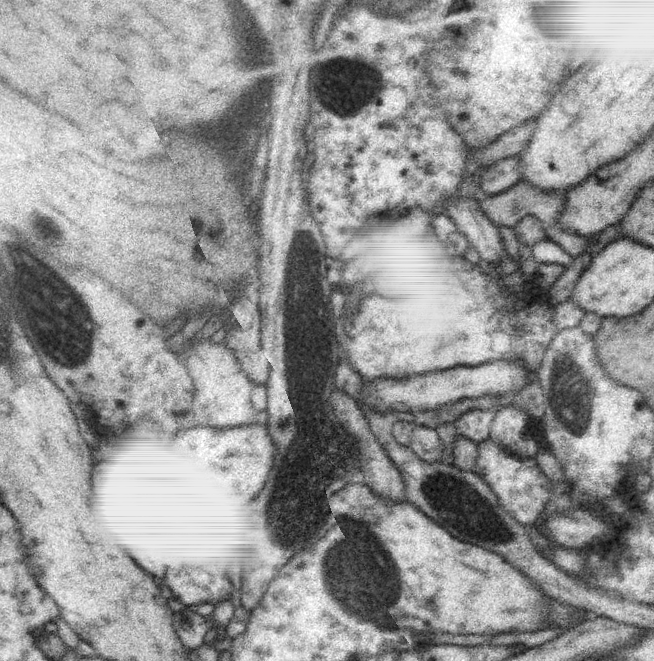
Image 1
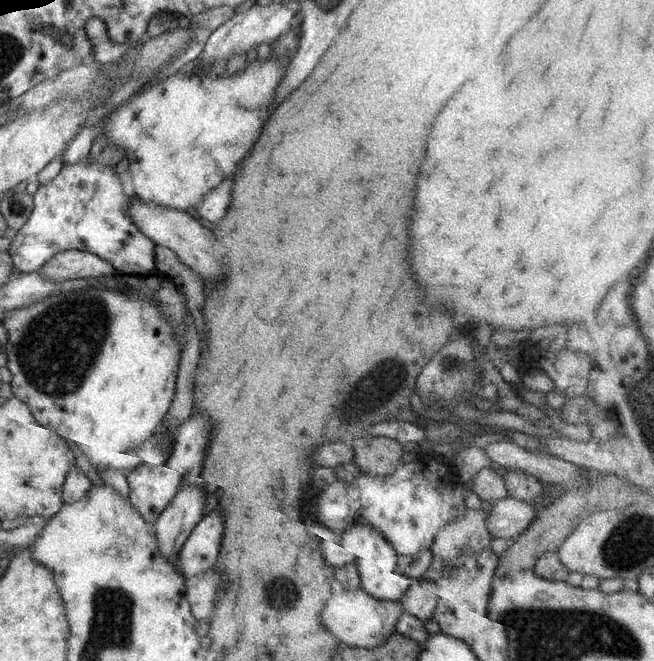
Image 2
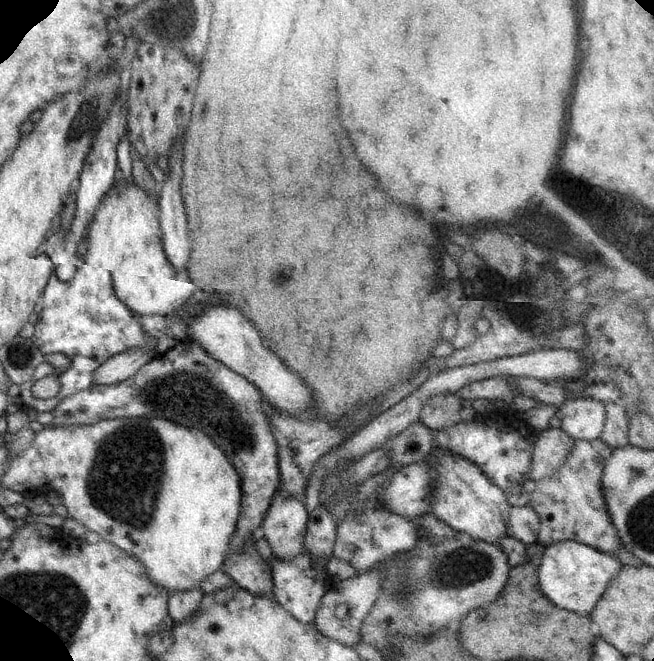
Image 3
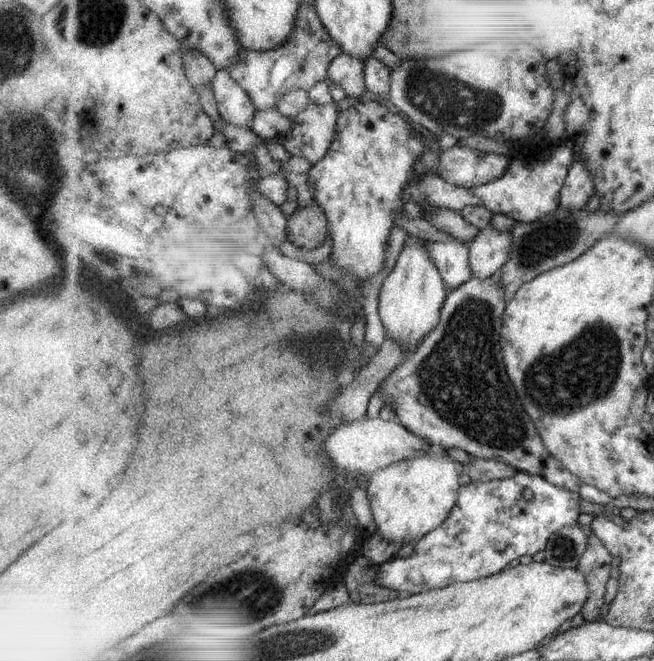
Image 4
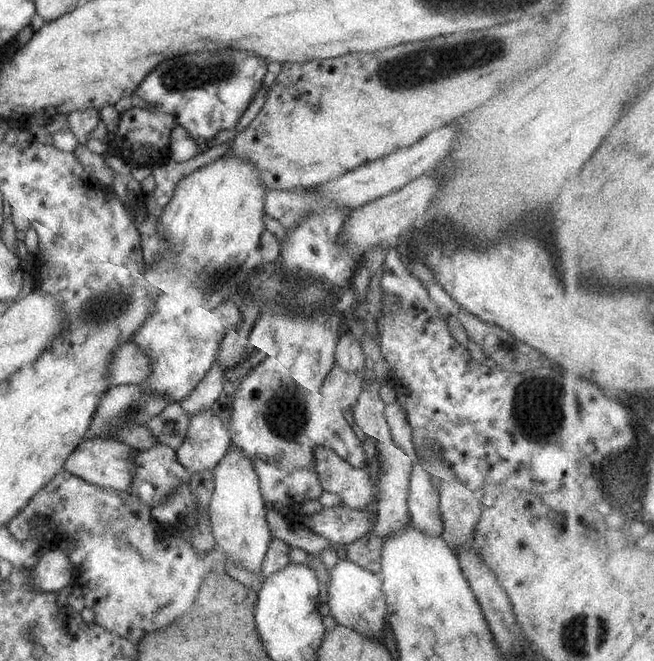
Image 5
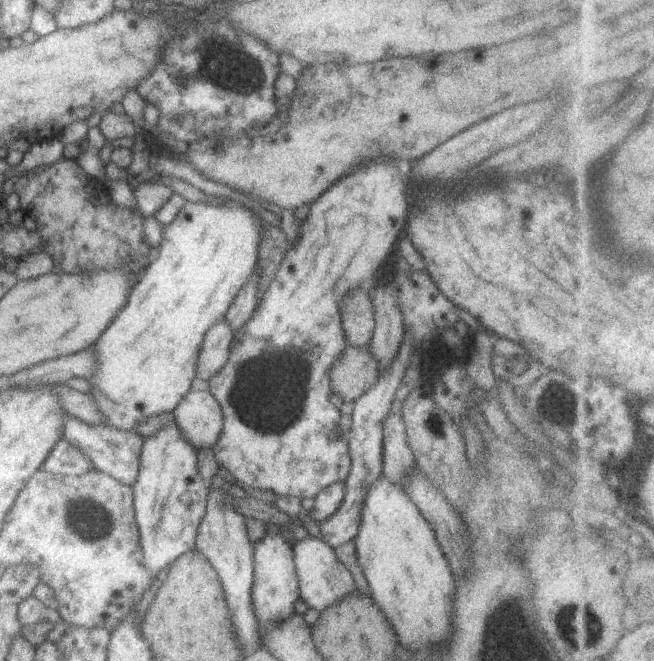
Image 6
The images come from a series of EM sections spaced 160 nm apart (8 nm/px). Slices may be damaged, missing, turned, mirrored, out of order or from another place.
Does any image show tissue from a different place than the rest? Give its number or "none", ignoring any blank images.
none

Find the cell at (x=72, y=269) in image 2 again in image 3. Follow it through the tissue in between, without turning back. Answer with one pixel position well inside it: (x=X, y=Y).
(x=117, y=369)

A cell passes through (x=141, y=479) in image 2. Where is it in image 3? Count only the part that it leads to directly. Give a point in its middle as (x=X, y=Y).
(x=187, y=383)

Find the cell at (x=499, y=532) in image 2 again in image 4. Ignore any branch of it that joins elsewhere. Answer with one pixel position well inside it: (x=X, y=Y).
(x=234, y=106)

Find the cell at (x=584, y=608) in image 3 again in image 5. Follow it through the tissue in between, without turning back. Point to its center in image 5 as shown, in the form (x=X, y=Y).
(x=288, y=618)

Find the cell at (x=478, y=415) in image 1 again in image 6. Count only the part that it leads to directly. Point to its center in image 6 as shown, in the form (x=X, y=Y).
(x=199, y=417)

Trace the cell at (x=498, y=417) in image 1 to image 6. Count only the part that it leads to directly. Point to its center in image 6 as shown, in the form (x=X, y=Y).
(x=118, y=453)

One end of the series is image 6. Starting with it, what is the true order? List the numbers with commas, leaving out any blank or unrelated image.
6, 5, 1, 4, 3, 2

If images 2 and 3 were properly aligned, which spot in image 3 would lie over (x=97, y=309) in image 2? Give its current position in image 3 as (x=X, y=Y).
(x=135, y=414)

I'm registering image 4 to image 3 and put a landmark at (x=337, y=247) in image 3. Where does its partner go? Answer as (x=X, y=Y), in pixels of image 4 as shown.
(x=251, y=370)

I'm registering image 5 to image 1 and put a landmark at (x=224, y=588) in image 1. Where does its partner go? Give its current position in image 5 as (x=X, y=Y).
(x=106, y=156)

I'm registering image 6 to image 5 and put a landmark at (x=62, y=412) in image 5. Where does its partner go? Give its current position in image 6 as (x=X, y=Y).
(x=51, y=406)

